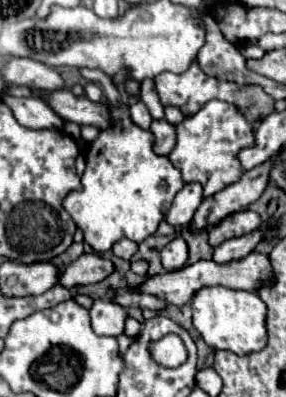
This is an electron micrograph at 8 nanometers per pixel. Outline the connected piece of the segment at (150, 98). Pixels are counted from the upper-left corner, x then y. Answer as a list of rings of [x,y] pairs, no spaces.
[[[151,79],[141,83],[141,101],[147,105],[153,119],[163,119],[163,105],[161,105],[157,93],[155,93],[155,87],[153,87]]]

